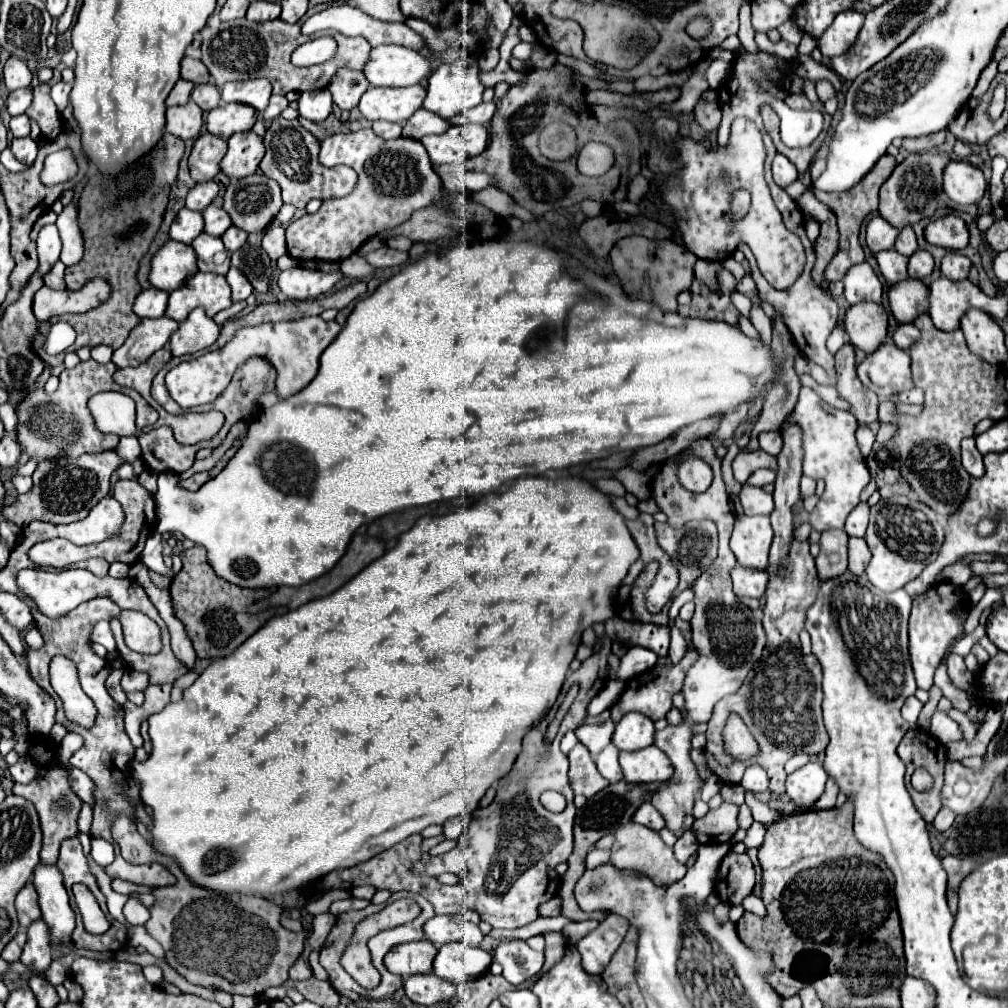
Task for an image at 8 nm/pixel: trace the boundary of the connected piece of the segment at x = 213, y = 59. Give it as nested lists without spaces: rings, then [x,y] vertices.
[[[317,6],[309,8],[305,18],[295,22],[295,24],[287,24],[281,18],[271,20],[271,22],[249,22],[247,18],[239,18],[239,20],[231,20],[231,22],[221,22],[219,26],[211,28],[205,26],[201,30],[203,36],[203,64],[207,66],[209,74],[213,76],[215,84],[221,86],[225,82],[231,80],[251,80],[251,78],[267,78],[273,86],[273,94],[287,94],[291,90],[295,92],[305,92],[305,90],[317,90],[323,88],[331,82],[333,74],[339,68],[349,68],[349,70],[363,70],[365,62],[369,60],[369,50],[371,46],[367,44],[367,40],[363,38],[347,38],[343,34],[337,32],[319,32],[319,36],[327,34],[331,38],[335,38],[337,42],[337,52],[333,56],[333,60],[327,60],[323,64],[317,66],[309,66],[309,68],[297,68],[291,64],[291,52],[293,48],[301,46],[303,42],[307,42],[307,36],[301,34],[301,26],[303,22],[317,12]]]

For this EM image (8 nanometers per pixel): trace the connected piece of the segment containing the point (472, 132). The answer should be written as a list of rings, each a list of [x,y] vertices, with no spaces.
[[[479,124],[451,126],[439,136],[425,136],[421,144],[427,148],[433,166],[463,166],[469,156],[477,156],[487,148],[487,130]]]

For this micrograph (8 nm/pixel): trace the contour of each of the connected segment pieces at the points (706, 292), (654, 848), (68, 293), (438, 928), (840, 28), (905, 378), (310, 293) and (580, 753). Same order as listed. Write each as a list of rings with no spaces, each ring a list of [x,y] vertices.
[[[725,268],[719,270],[717,280],[721,286],[719,292],[711,292],[707,286],[693,280],[693,284],[689,288],[691,304],[679,306],[679,314],[687,316],[687,318],[709,318],[709,320],[719,320],[719,322],[723,320],[729,326],[739,328],[739,312],[731,302],[731,294],[735,292],[737,280]]]
[[[635,822],[623,824],[613,832],[615,840],[611,846],[611,864],[619,870],[639,870],[643,874],[647,874],[649,878],[653,878],[653,882],[657,886],[669,886],[675,884],[677,880],[681,880],[687,872],[685,864],[677,862],[673,856],[673,848],[669,848],[661,836],[655,830],[649,830],[645,826],[639,826]]]
[[[91,278],[81,290],[51,290],[39,288],[33,298],[33,314],[39,322],[47,322],[61,314],[83,314],[107,302],[111,286],[103,278]]]
[[[461,914],[433,916],[431,920],[425,922],[423,932],[425,932],[425,940],[433,942],[437,948],[455,940],[471,944],[471,946],[479,946],[483,940],[479,926],[467,922]]]
[[[855,10],[841,12],[835,22],[823,32],[823,36],[817,40],[817,46],[823,56],[833,58],[839,54],[845,54],[851,48],[851,42],[855,42],[861,26],[863,26],[863,14]]]
[[[883,344],[857,366],[857,376],[879,398],[889,398],[913,388],[909,364],[911,358],[905,350],[895,344]]]
[[[295,266],[279,274],[277,286],[289,300],[311,300],[329,292],[337,280],[341,280],[341,272],[325,274],[319,270]]]
[[[577,744],[569,752],[569,784],[575,794],[583,794],[585,798],[595,796],[609,784],[599,774],[589,750],[583,744]]]

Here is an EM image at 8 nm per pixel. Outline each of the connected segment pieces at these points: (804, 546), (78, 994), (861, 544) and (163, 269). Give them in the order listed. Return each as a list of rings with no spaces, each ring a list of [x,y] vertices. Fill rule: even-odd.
[[[791,540],[787,568],[783,574],[775,574],[769,578],[765,604],[763,604],[763,628],[767,634],[767,646],[763,648],[763,656],[755,662],[745,684],[739,692],[731,694],[723,704],[715,706],[705,744],[705,758],[709,770],[725,784],[739,784],[739,762],[723,752],[723,722],[731,712],[737,712],[751,734],[761,746],[761,754],[755,758],[761,766],[765,766],[769,776],[769,790],[777,796],[785,794],[785,762],[797,752],[805,752],[809,756],[817,756],[829,744],[827,730],[823,726],[821,716],[821,666],[815,666],[815,678],[807,666],[807,658],[801,652],[799,632],[805,624],[805,612],[815,602],[819,590],[819,578],[815,570],[815,560],[809,554],[809,540]]]
[[[65,980],[63,982],[65,984],[65,988],[67,988],[67,992],[69,992],[69,1000],[71,1002],[81,1002],[81,998],[83,998],[83,988],[75,982],[75,980]]]
[[[849,538],[849,570],[855,576],[861,576],[869,560],[871,560],[871,550],[867,542],[863,538]]]
[[[169,240],[151,260],[149,282],[165,292],[181,288],[189,276],[197,272],[197,258],[193,246]]]

